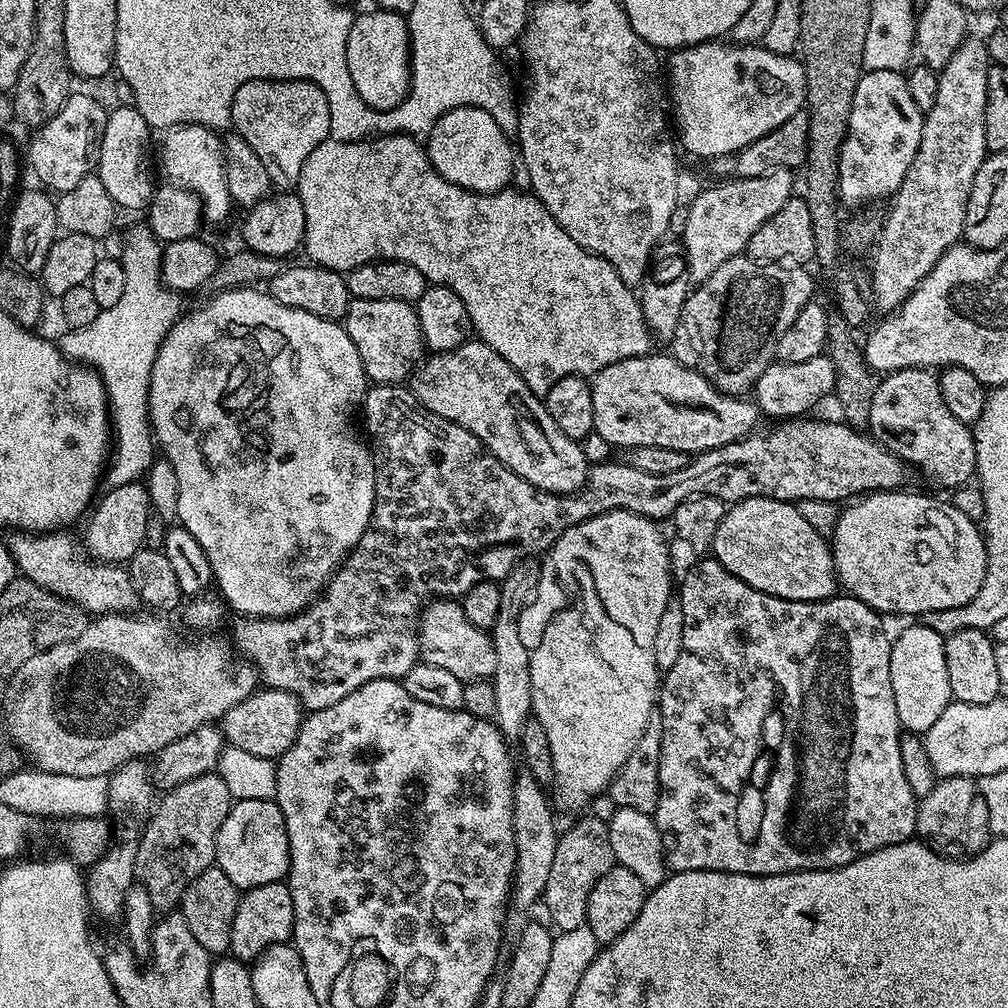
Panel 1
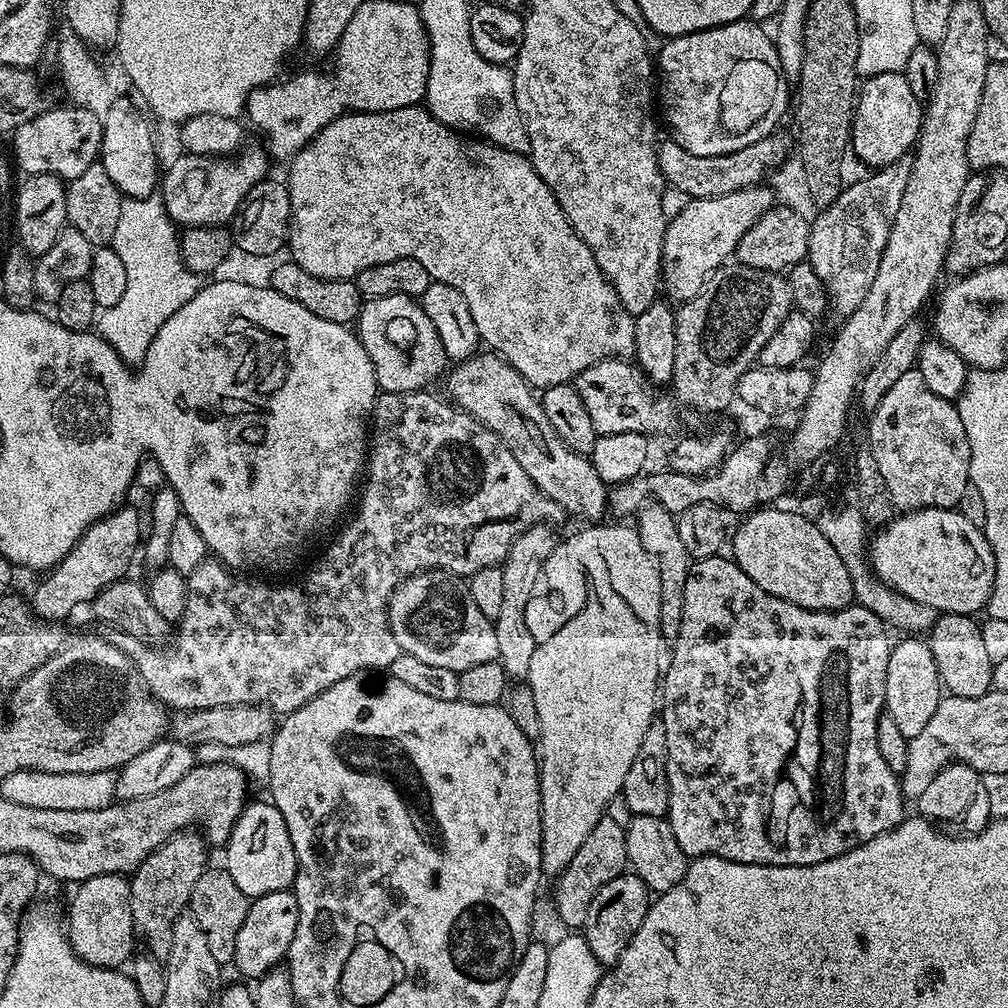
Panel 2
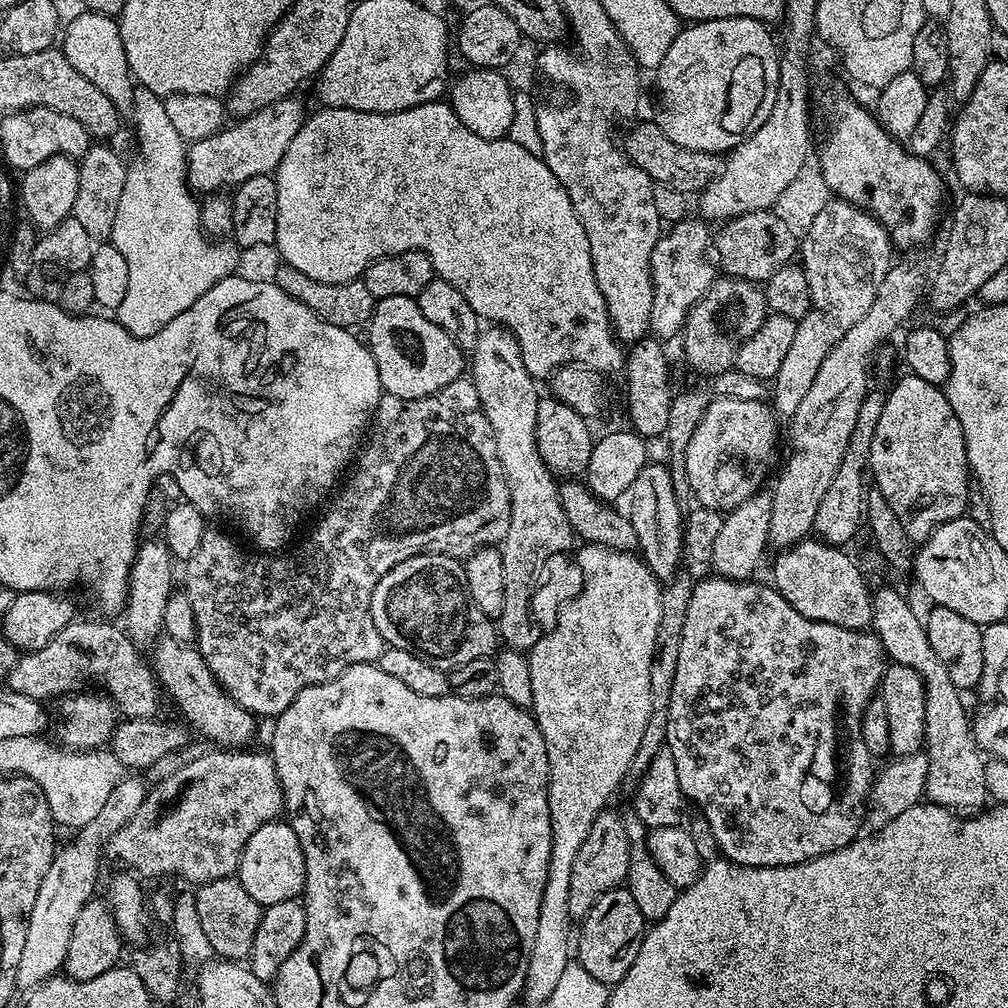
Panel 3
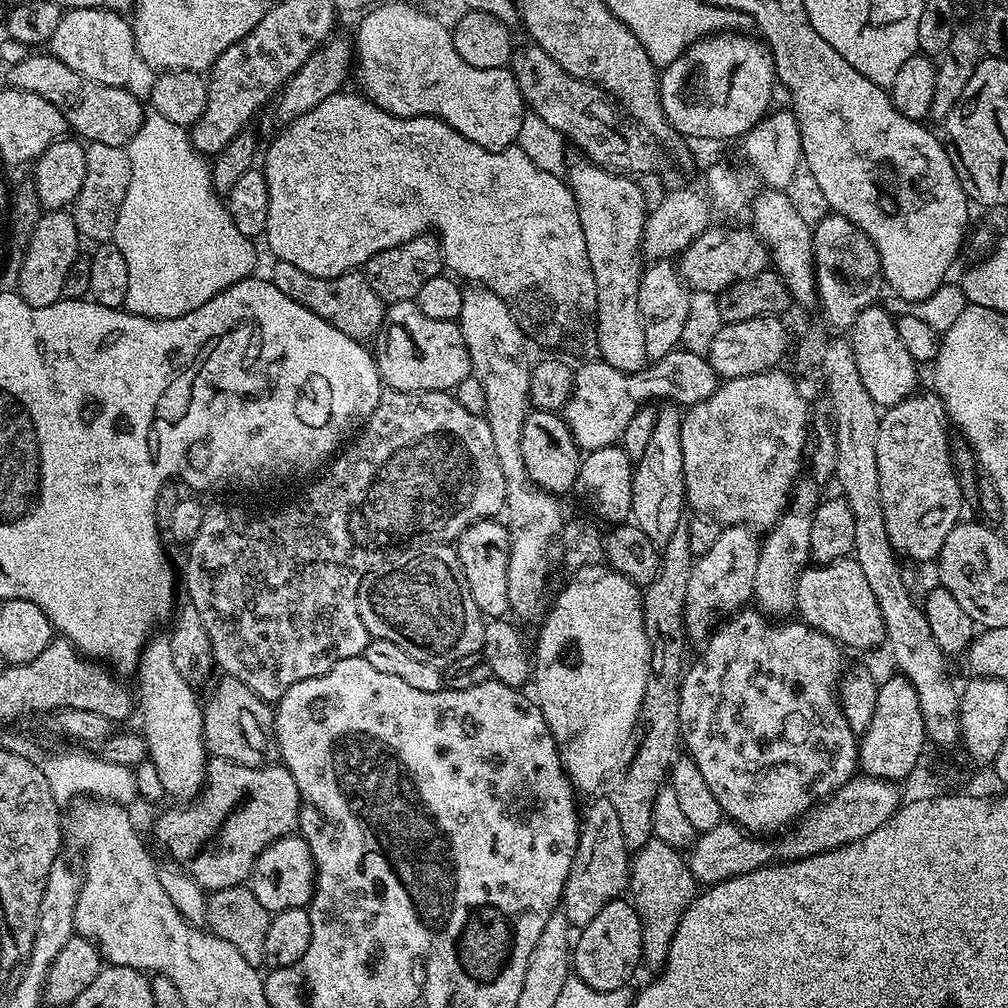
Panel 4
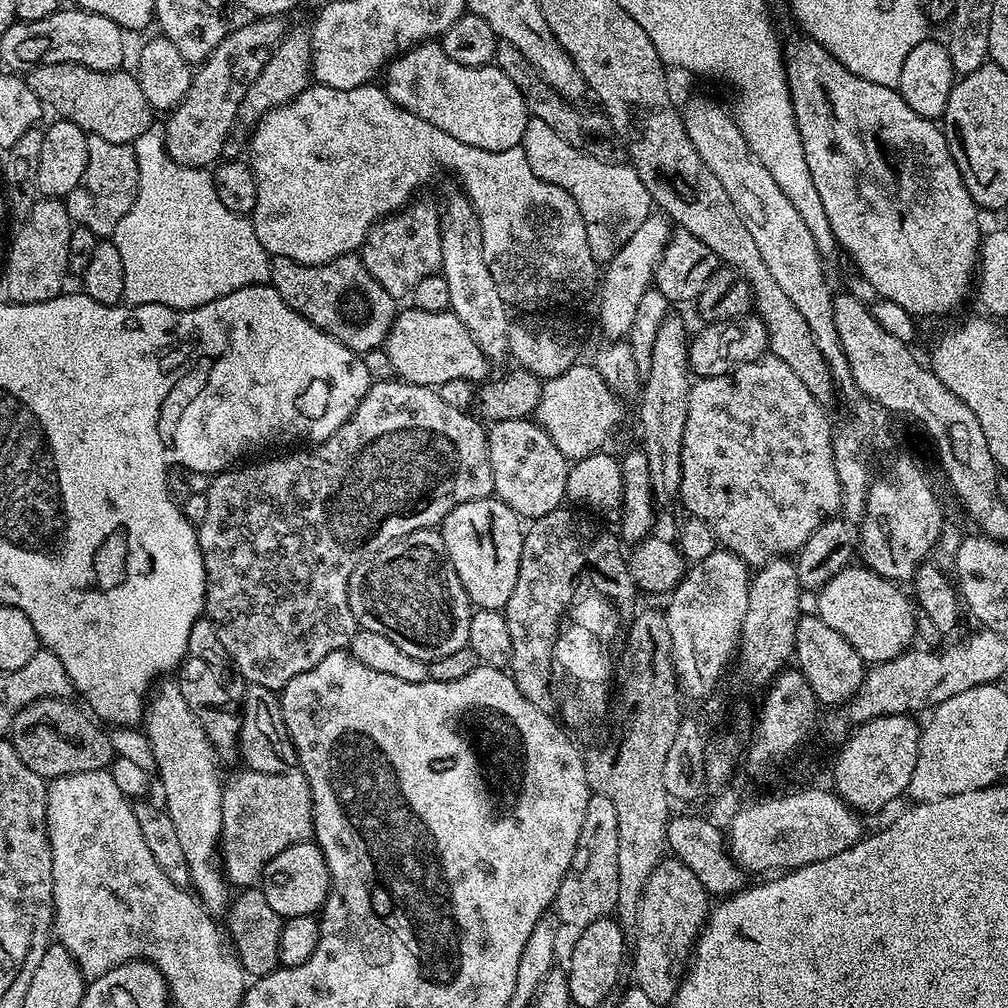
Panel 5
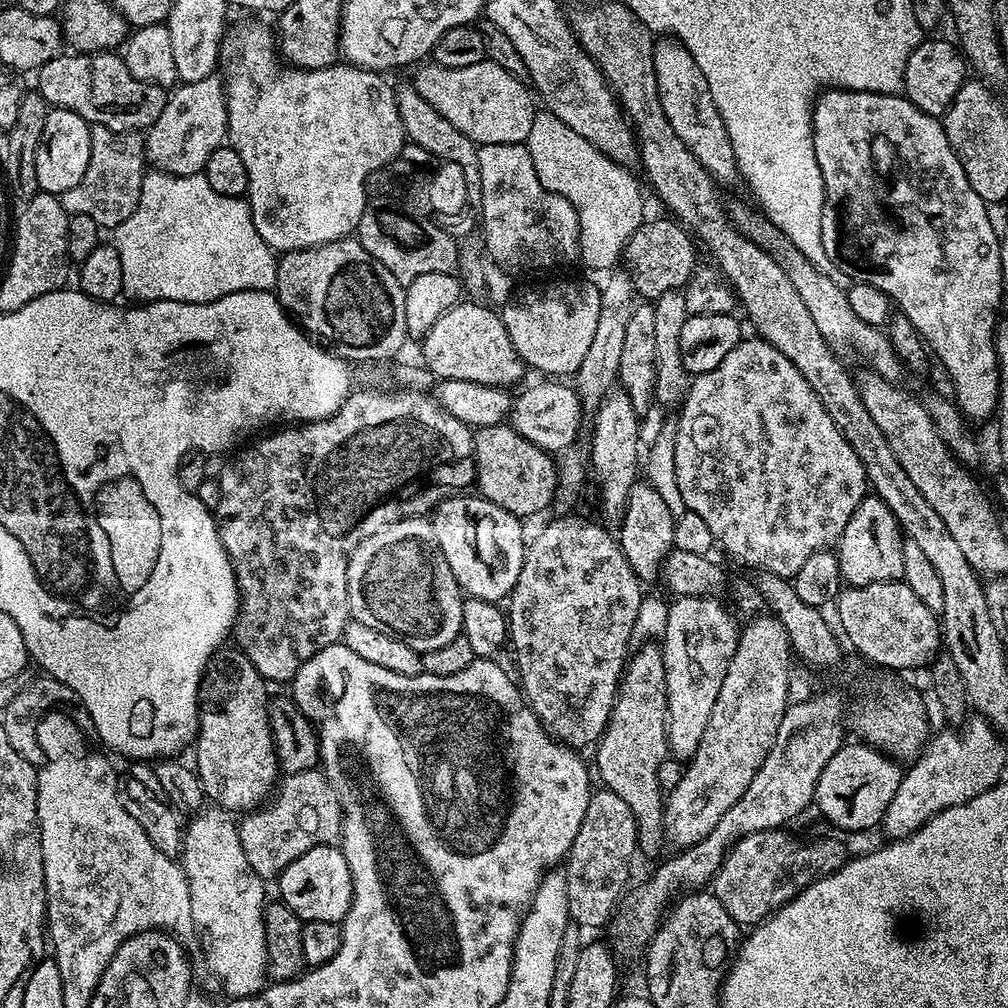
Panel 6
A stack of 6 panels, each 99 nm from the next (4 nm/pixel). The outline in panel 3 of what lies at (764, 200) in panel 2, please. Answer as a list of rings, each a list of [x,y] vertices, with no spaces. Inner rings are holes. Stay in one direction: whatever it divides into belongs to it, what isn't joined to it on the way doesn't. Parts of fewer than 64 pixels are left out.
[[[685,218],[673,223],[660,237],[650,254],[650,274],[652,275],[652,289],[654,290],[654,306],[650,306],[650,332],[653,337],[668,342],[671,336],[679,337],[684,330],[684,323],[690,310],[710,290],[714,279],[714,264],[708,261],[710,256],[709,225],[703,219]]]

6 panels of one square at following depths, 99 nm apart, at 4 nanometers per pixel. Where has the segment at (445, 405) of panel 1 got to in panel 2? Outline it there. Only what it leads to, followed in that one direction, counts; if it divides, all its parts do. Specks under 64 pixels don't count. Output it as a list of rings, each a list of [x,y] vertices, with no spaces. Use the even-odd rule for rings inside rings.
[[[491,350],[461,360],[453,368],[456,369],[453,372],[451,369],[446,376],[451,403],[490,429],[514,454],[514,458],[518,458],[518,466],[526,470],[534,486],[538,486],[546,498],[558,502],[565,514],[584,520],[580,522],[603,521],[604,511],[607,513],[610,508],[609,485],[599,477],[585,453],[568,448],[562,438],[558,438],[537,393],[531,384],[525,382],[522,374]]]

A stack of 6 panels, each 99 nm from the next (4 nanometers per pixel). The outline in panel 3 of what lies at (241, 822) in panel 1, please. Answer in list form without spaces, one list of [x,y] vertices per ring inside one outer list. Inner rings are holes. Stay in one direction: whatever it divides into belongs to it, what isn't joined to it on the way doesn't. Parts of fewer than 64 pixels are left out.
[[[283,819],[271,820],[250,834],[250,842],[246,842],[242,850],[238,879],[242,886],[246,886],[246,894],[250,894],[250,898],[254,898],[254,902],[261,906],[294,900],[303,893],[306,862],[298,834],[294,834],[291,823]]]

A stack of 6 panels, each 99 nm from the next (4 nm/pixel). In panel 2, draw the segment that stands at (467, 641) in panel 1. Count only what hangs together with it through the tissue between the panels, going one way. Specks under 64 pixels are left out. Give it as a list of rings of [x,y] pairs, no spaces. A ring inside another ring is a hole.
[[[416,572],[403,580],[388,601],[388,625],[403,655],[413,656],[433,666],[446,666],[460,673],[462,670],[470,670],[470,666],[498,660],[498,634],[495,623],[488,620],[486,614],[478,610],[478,606],[474,606],[474,598],[470,598],[467,583],[451,572]]]

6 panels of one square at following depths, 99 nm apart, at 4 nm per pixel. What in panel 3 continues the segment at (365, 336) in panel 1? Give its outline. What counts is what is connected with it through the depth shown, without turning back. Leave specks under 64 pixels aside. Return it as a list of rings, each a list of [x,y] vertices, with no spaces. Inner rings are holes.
[[[410,296],[376,301],[372,319],[366,325],[366,343],[378,366],[381,389],[387,395],[407,400],[427,400],[448,388],[466,372],[465,351],[446,330],[434,326],[418,310]]]

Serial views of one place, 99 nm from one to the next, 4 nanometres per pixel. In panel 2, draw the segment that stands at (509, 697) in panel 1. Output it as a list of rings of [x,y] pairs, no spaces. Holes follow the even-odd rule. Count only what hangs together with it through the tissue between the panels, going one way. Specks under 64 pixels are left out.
[[[535,524],[527,528],[510,546],[508,557],[502,565],[502,607],[498,618],[494,621],[498,634],[498,660],[506,670],[506,674],[516,682],[527,681],[530,670],[530,658],[534,658],[536,643],[526,630],[526,602],[530,602],[530,594],[534,591],[534,582],[542,574],[542,566],[546,558],[556,549],[558,536],[555,536],[549,525]]]

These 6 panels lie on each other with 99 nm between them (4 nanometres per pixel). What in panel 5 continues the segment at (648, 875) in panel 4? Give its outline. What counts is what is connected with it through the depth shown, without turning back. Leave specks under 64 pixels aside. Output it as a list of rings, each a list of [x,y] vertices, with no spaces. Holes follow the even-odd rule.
[[[665,858],[658,866],[654,866],[654,870],[650,874],[650,878],[646,878],[646,886],[642,890],[642,898],[638,906],[638,922],[634,933],[636,949],[633,952],[631,949],[630,952],[630,972],[634,977],[635,987],[640,988],[642,994],[646,994],[646,998],[650,998],[653,1006],[671,1005],[672,997],[676,995],[676,990],[691,961],[696,940],[704,930],[704,922],[708,919],[709,911],[708,892],[702,886],[702,882],[698,882],[698,878],[694,878],[694,870],[690,870],[690,866],[686,866],[681,860],[675,858]]]

